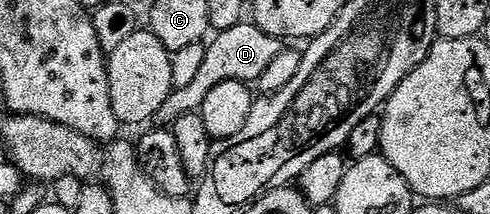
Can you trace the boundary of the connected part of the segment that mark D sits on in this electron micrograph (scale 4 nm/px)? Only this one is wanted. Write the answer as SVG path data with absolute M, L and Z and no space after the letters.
M244 22L233 26L229 30L218 33L214 37L216 40L208 43L207 53L201 68L197 71L194 79L190 80L189 86L176 88L165 98L165 103L161 105L161 110L157 110L154 123L159 126L170 126L175 123L181 114L199 112L203 107L205 98L209 98L209 90L221 82L230 80L242 80L244 82L258 82L261 74L265 74L269 62L279 52L282 52L285 44L278 36L267 36L254 22Z

